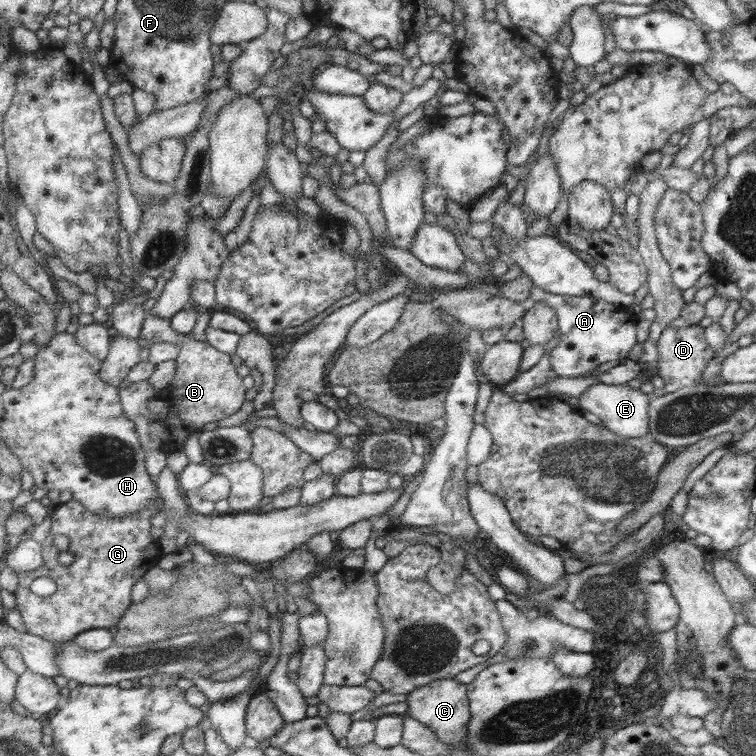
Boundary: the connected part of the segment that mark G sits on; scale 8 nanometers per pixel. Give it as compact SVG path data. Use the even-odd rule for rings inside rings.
M75 499L59 503L53 507L50 529L42 542L41 557L43 560L41 561L43 564L35 570L16 574L18 581L14 596L25 630L29 634L49 640L49 642L66 643L73 640L73 636L77 636L80 632L98 628L108 629L116 625L123 612L131 604L131 586L144 576L145 571L156 565L162 555L157 539L149 533L151 528L149 520L160 512L157 503L159 502L155 500L155 504L151 508L137 510L125 518L97 516L97 514L85 510L83 504ZM55 534L64 534L68 538L66 550L56 548L53 543ZM61 551L67 551L73 556L73 561L68 566L58 562L58 554ZM38 576L46 576L55 581L56 590L51 596L41 598L31 594L29 584Z

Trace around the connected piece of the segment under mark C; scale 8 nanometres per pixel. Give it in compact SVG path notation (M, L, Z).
M454 678L431 680L430 684L407 694L404 702L408 710L404 712L403 716L409 716L420 724L426 725L427 729L430 729L445 746L458 748L462 745L470 720L465 685L460 684Z

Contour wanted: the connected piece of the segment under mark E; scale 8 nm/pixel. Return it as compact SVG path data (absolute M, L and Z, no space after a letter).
M597 382L587 387L578 396L578 406L581 411L591 412L600 420L603 427L617 436L641 438L648 432L648 400L649 395L631 389L627 384L603 384Z

